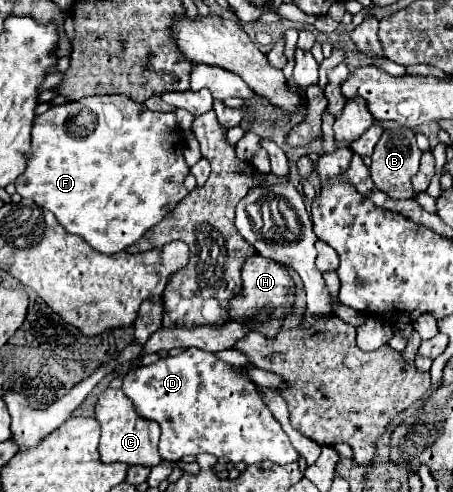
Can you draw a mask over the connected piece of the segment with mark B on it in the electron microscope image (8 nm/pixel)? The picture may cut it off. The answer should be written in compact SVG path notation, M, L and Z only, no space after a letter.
M394 127L394 129L386 129L380 137L380 141L376 143L376 149L372 153L372 165L370 165L370 177L374 181L374 185L384 191L388 197L392 199L412 199L416 193L412 189L412 175L418 171L420 165L420 157L422 151L416 145L416 135L412 129L404 129L404 127Z

